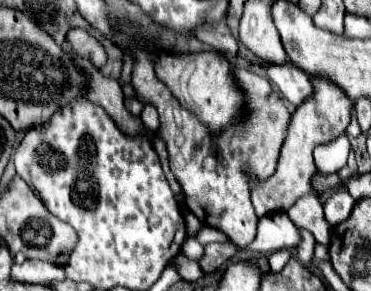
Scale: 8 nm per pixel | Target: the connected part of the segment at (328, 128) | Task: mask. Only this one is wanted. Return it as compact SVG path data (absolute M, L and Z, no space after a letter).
M312 77L312 83L314 83L314 89L316 89L314 95L310 99L306 99L296 109L296 113L292 115L292 121L288 125L288 133L286 133L286 139L284 139L282 149L280 149L276 173L264 185L254 187L252 203L254 203L258 217L272 213L272 211L280 211L280 209L288 211L296 203L296 199L300 199L308 193L320 195L312 185L314 175L320 173L316 163L314 163L312 151L314 151L316 145L324 145L324 143L334 141L338 135L342 135L346 131L346 127L350 123L352 101L330 81Z

